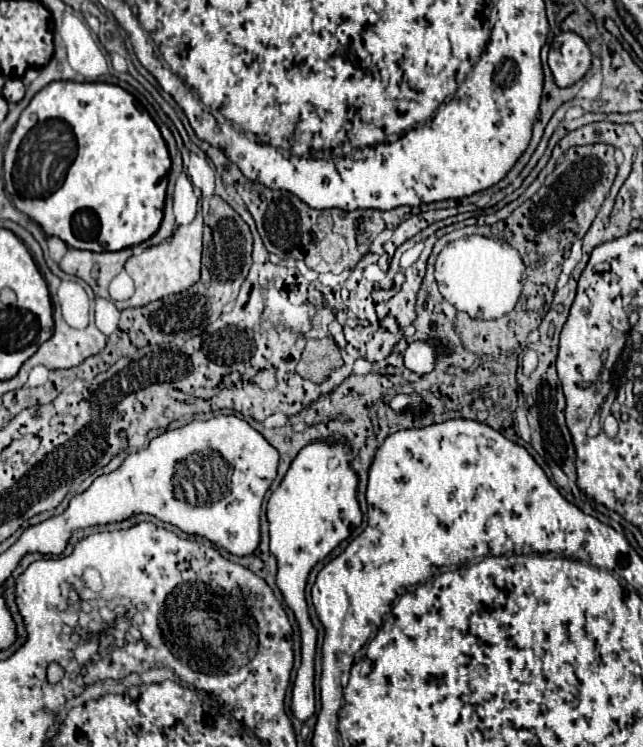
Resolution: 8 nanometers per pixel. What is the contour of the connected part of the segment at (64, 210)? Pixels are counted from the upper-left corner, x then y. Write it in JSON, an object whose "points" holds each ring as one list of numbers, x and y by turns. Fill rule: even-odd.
{"points":[[58,80,50,82,44,86,32,102,26,106,22,112,16,128,12,130,12,136,8,140,6,152,4,152,4,180,6,180,6,192,10,194,14,206,22,212,26,212,34,222,42,226,42,230,48,236,58,236,62,238,70,248,80,248,80,250,122,250,122,248,132,248,148,240,160,226,162,214,164,214,164,198,166,198,166,186,168,186,168,170,170,170,170,154,166,148,166,142,152,120,152,116,140,108,134,100,134,96,126,90,122,90,116,84,108,82,72,82,72,80]]}

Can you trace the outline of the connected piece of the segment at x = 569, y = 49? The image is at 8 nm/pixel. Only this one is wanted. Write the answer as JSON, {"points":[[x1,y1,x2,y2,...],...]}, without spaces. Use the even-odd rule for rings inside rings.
{"points":[[562,32,554,38,548,54,548,64,558,86,578,82,592,64,592,54,586,42,574,32]]}

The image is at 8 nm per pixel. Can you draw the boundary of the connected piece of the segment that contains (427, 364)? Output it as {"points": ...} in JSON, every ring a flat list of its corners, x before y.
{"points":[[412,342,404,353,404,365,418,374,431,372,434,368,434,348,426,342]]}

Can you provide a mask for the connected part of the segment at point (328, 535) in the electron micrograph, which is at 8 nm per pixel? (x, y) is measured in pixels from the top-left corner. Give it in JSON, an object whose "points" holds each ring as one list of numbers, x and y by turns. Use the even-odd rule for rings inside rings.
{"points":[[334,436,332,440,314,440,306,444,298,456,292,460,286,476,282,478,280,486,274,490,270,498,270,508,268,508,268,518,270,518,270,552,278,560,278,576,276,584,286,600,286,604,294,610,296,622,300,626,300,636,302,636,302,664,296,672,296,680,292,686,292,704,290,710,292,714,304,722,314,714,314,654,316,654,316,628,310,622,308,616,308,606,304,598,304,588,310,570,314,568,316,562,326,558,342,540,350,536,350,532,360,526,362,522,362,512,356,500,356,488,358,488,358,474,352,466,354,460,354,450,348,446,348,438,338,438]]}

